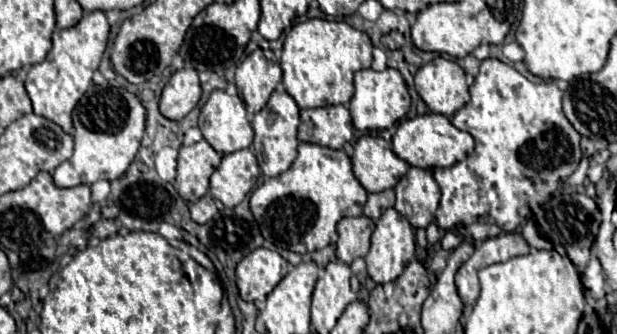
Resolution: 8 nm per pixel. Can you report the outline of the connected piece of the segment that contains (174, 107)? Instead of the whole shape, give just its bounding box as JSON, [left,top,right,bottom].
[160,68,202,120]

